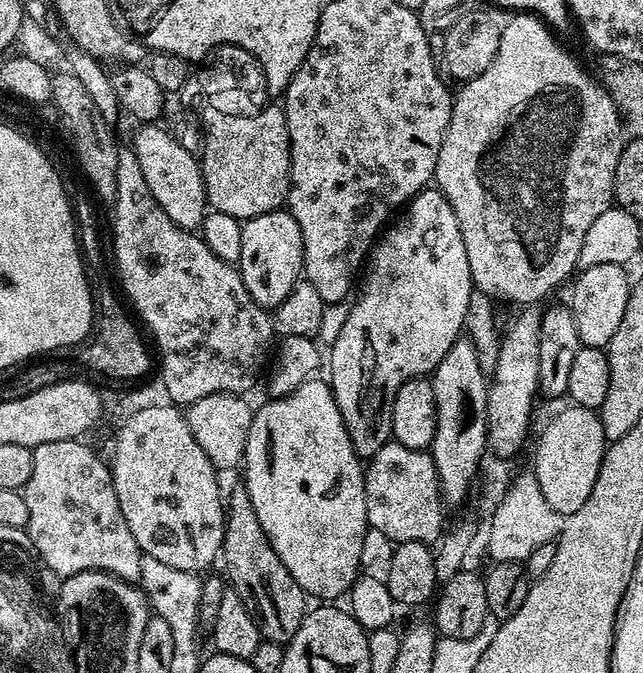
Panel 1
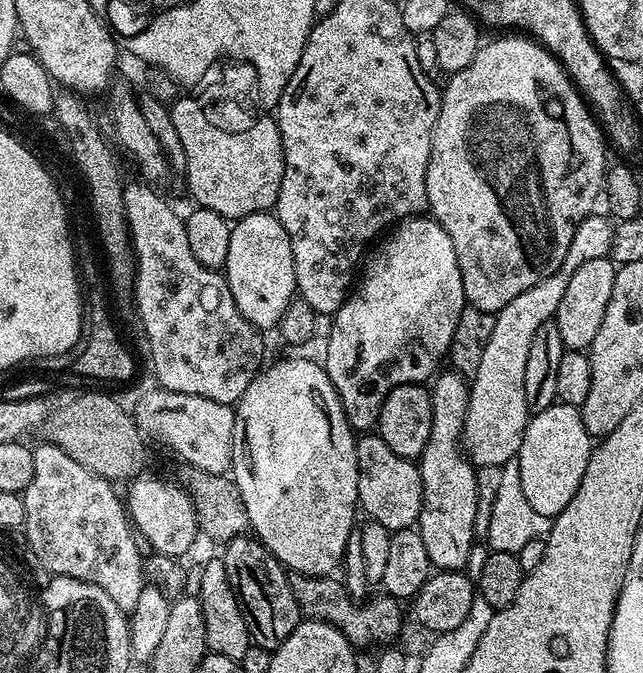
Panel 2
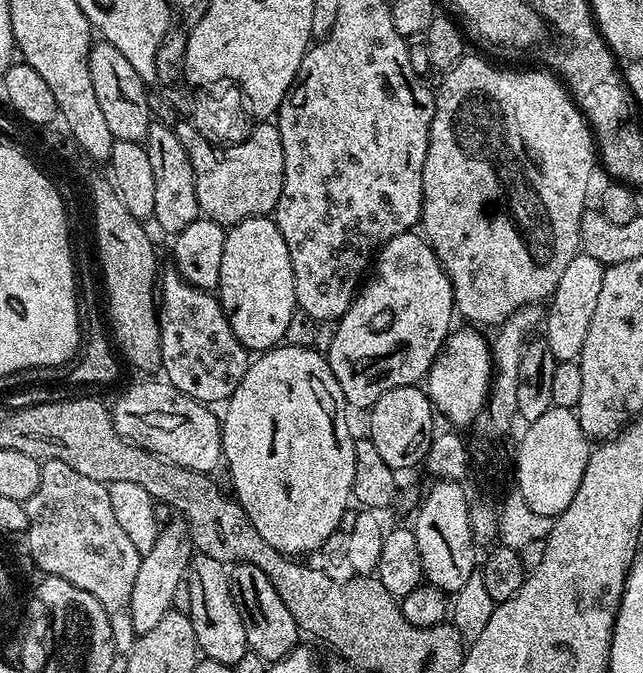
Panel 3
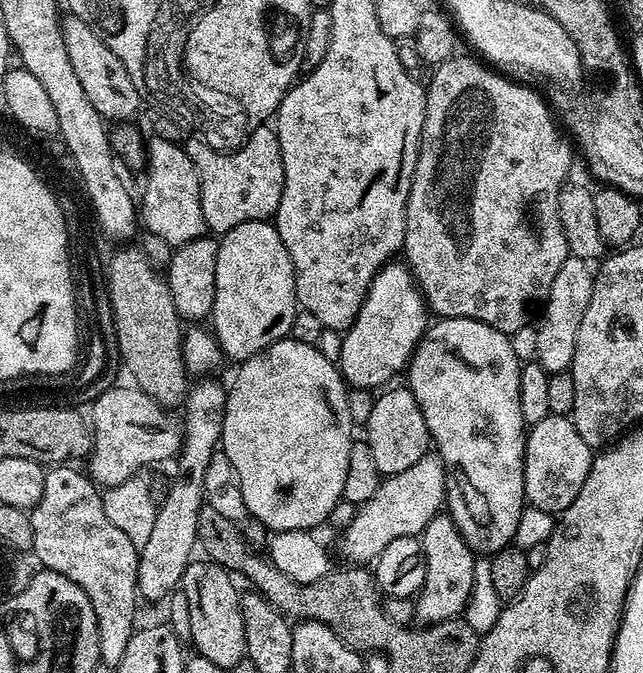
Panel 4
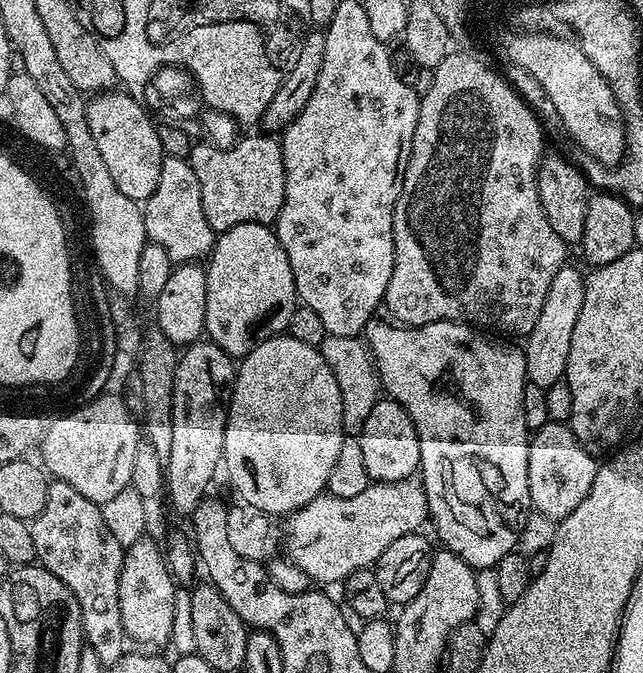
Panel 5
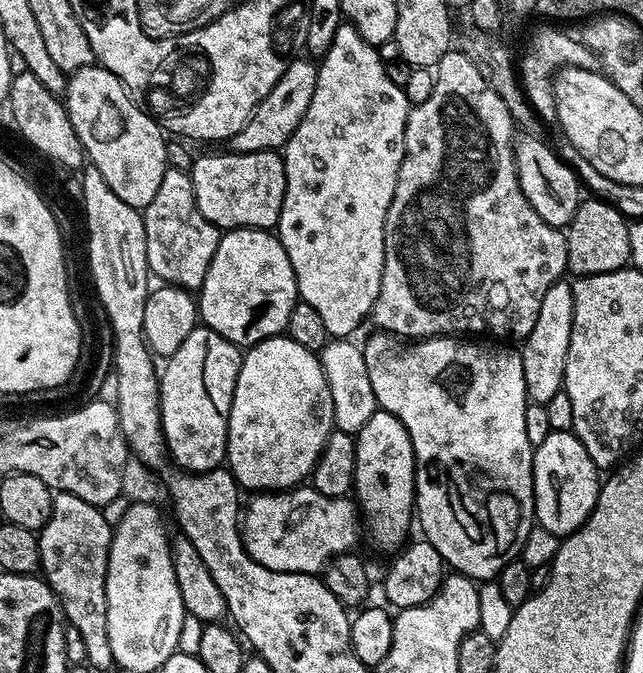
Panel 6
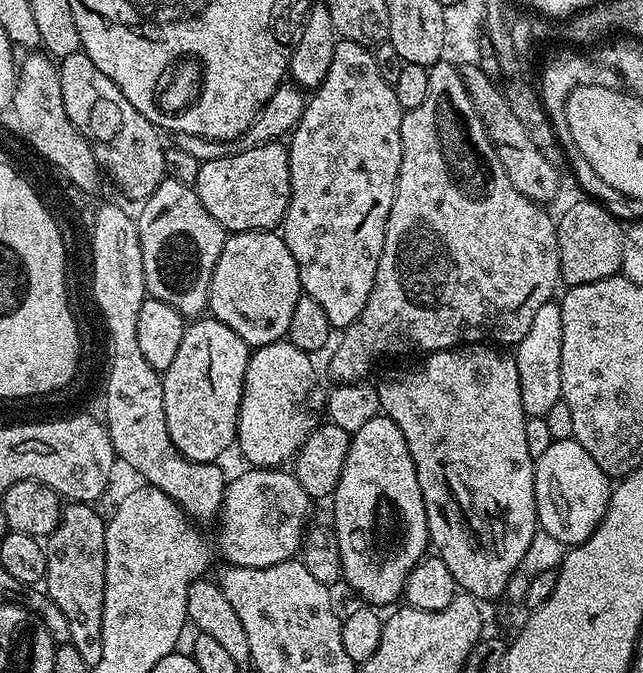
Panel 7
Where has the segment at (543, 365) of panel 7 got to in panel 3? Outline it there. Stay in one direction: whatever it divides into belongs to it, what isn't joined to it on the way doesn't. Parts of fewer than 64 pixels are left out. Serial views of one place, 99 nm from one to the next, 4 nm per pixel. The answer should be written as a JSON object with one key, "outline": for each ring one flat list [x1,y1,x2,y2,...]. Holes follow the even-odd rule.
{"outline":[[582,250,566,266,566,271,558,281,554,294,547,301,546,315,543,317,542,338,550,346,557,362,562,360,579,361,582,342,590,330,590,318,598,306,598,294,602,294,602,278,606,265,598,258,590,258]]}

